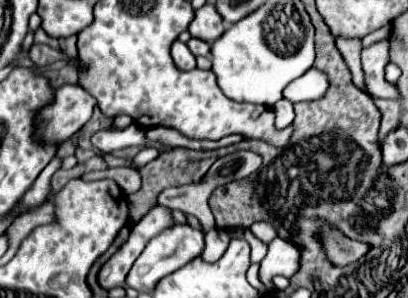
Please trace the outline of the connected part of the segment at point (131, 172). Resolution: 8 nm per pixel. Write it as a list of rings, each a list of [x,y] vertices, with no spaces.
[[[118,167],[118,169],[104,169],[104,171],[94,171],[94,173],[86,173],[84,179],[112,179],[120,185],[120,189],[130,195],[136,193],[141,187],[141,176],[136,169],[126,169],[126,167]]]

